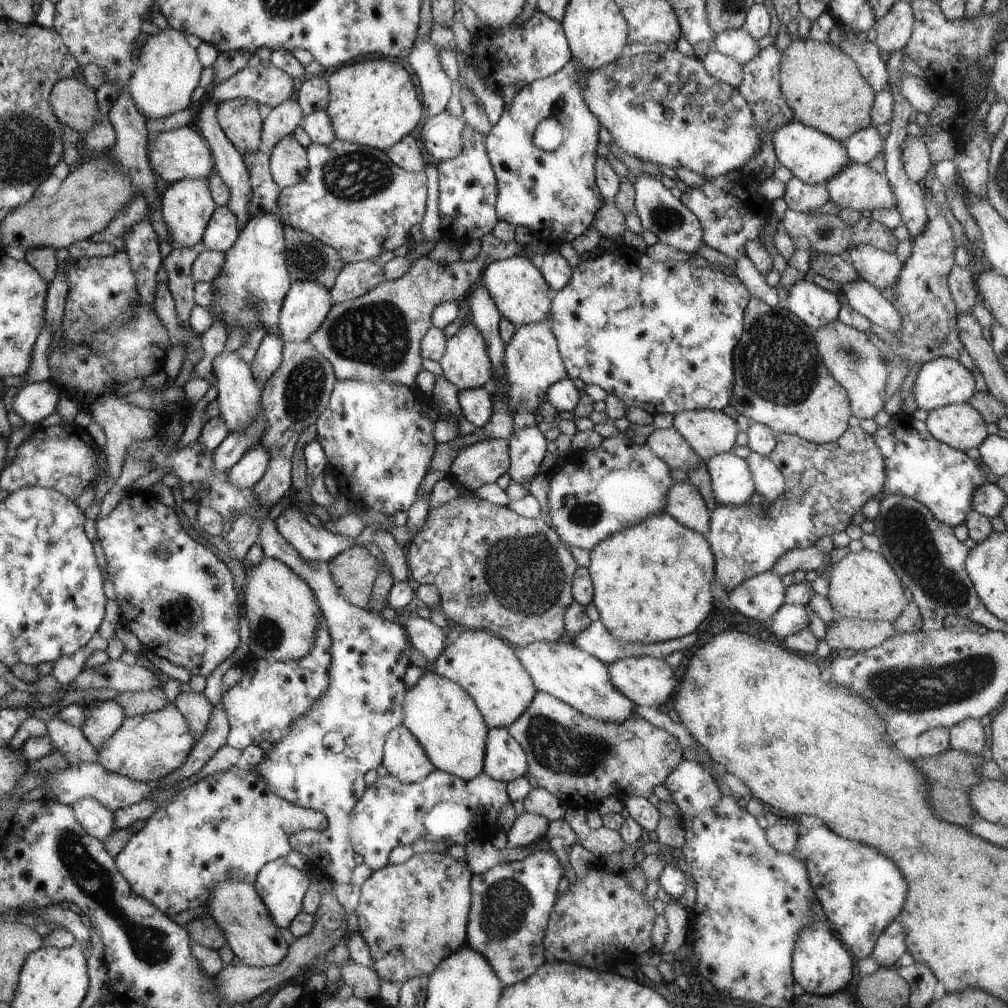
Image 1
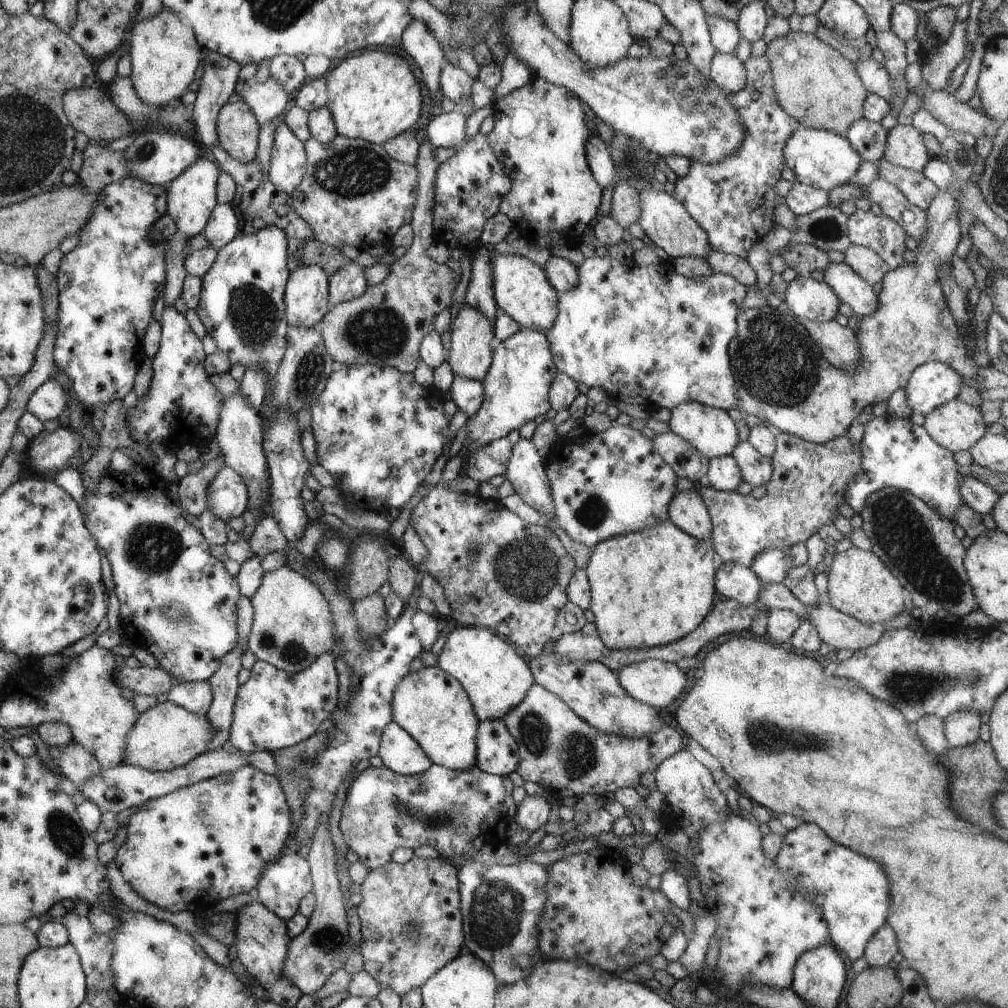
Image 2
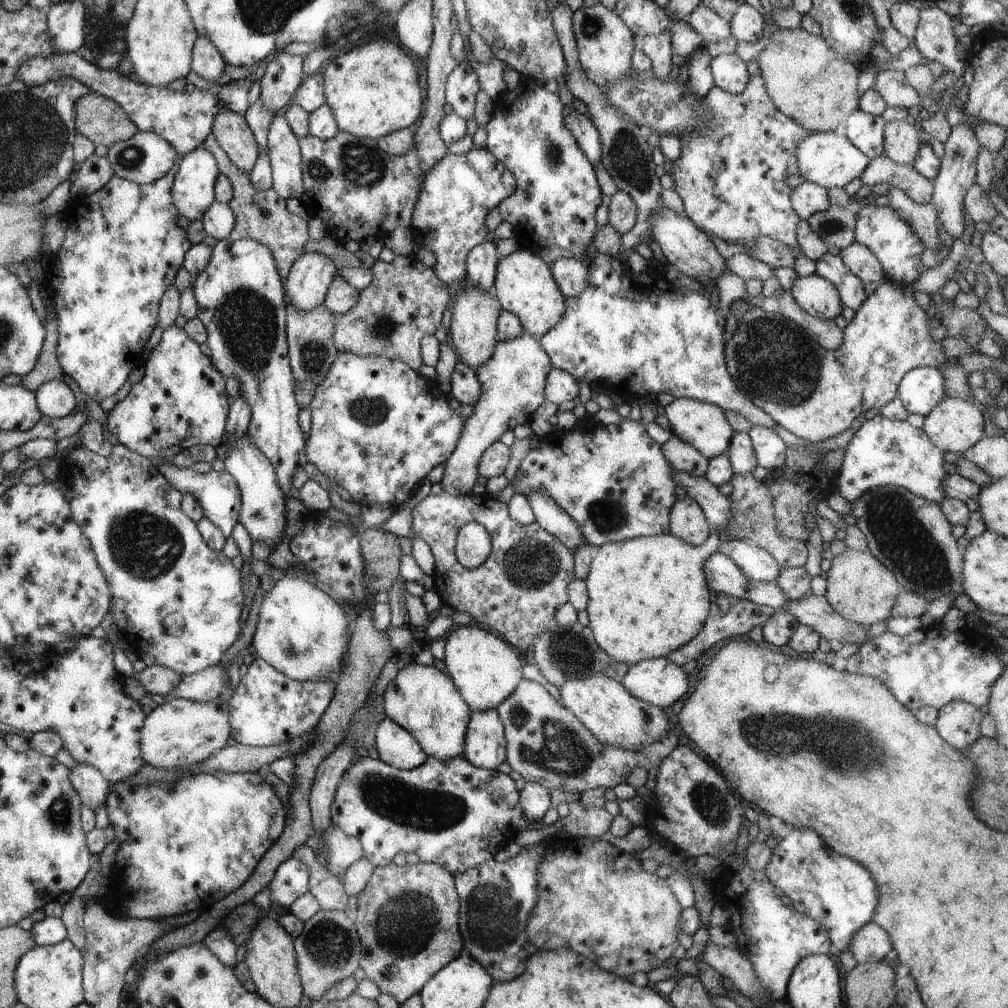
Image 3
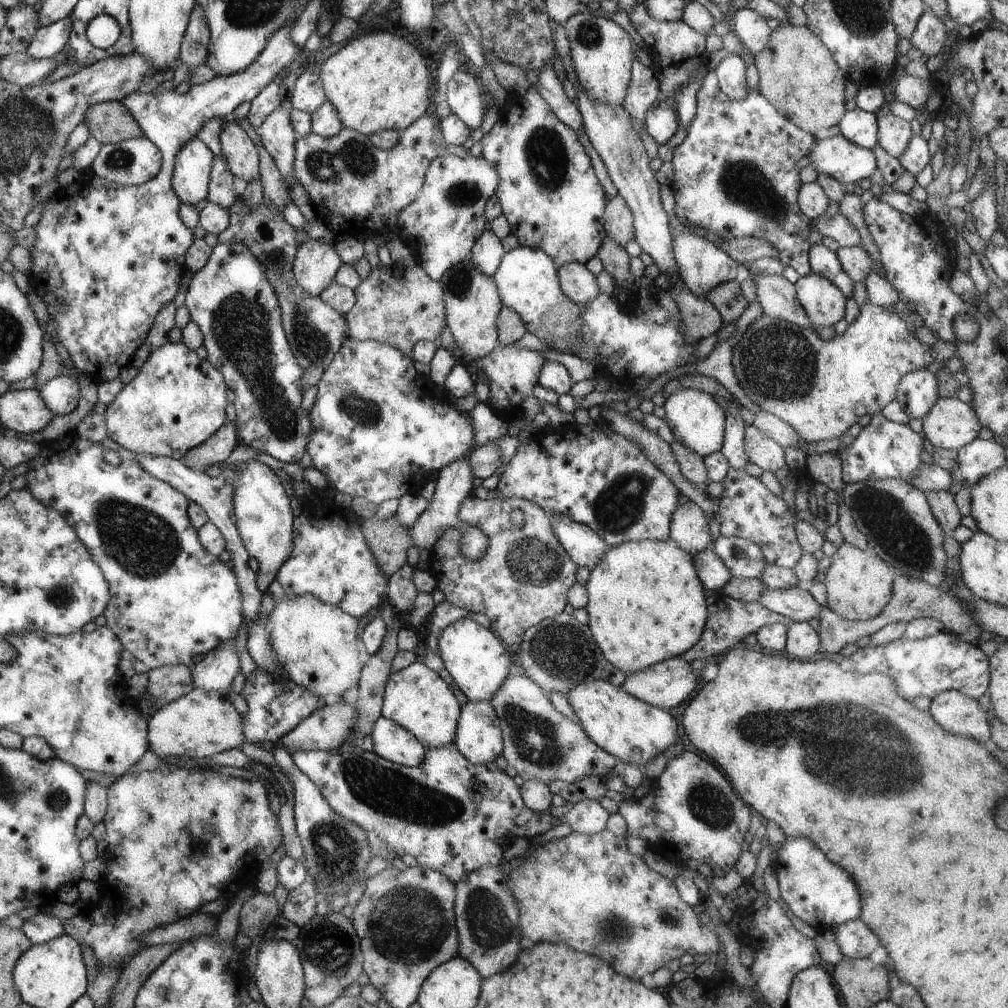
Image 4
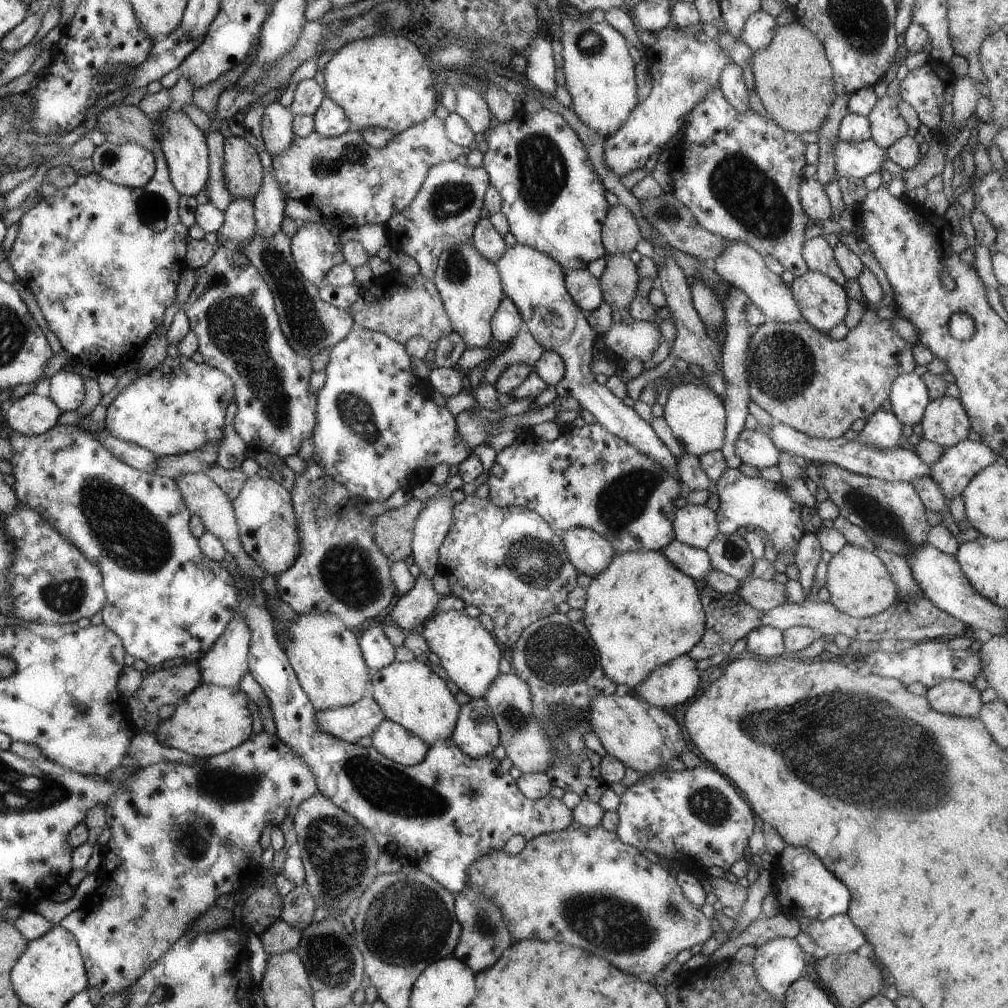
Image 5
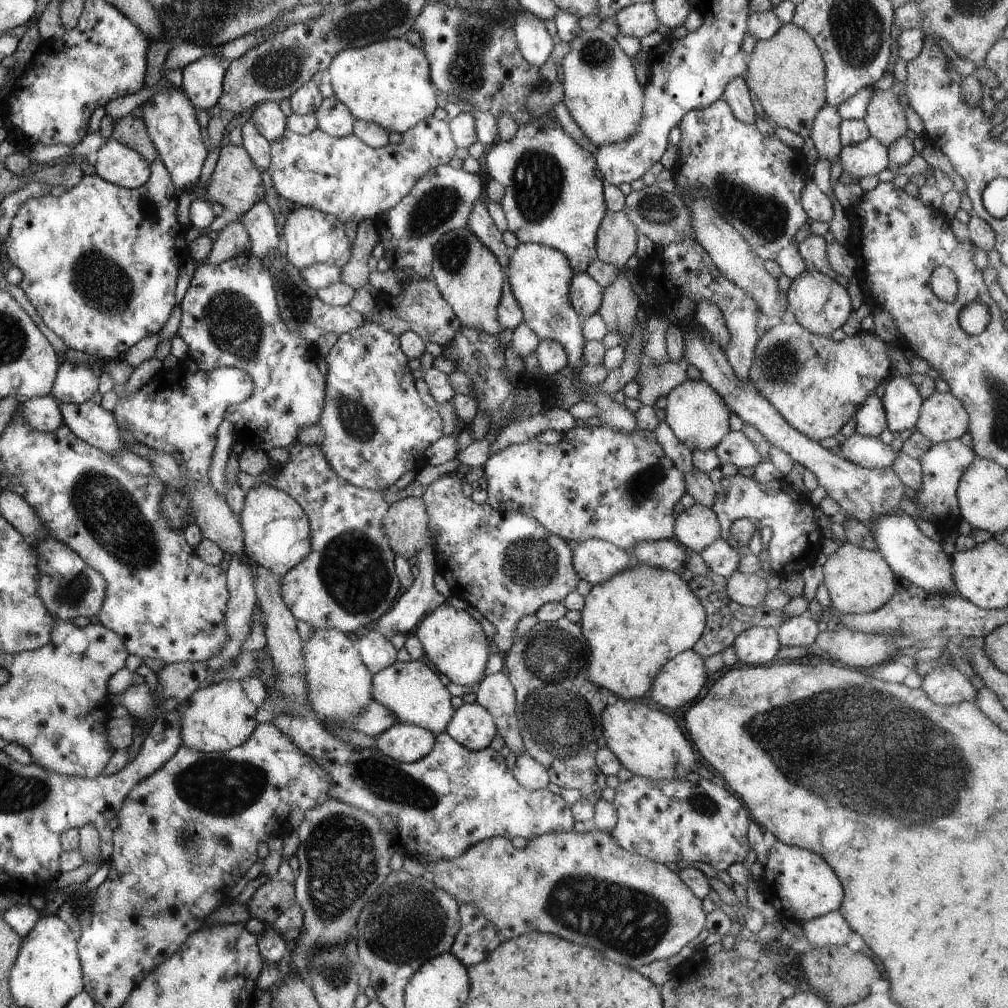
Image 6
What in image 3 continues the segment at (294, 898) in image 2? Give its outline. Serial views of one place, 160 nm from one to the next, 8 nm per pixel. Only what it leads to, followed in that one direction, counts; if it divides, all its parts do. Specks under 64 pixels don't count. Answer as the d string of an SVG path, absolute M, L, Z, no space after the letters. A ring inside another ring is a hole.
M290 857L286 859L277 869L274 878L267 886L270 888L271 900L279 902L289 910L289 906L300 896L308 892L308 878L306 866L302 861Z

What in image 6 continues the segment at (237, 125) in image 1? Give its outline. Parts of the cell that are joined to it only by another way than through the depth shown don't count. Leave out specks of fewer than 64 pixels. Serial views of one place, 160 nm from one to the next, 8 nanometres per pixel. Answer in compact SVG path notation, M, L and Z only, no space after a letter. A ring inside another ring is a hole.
M236 144L224 146L220 150L216 169L204 186L205 199L210 203L222 204L224 209L230 210L240 217L260 203L262 192L264 192L264 186L262 186L260 170L258 170L253 158L246 152L244 146L236 146Z

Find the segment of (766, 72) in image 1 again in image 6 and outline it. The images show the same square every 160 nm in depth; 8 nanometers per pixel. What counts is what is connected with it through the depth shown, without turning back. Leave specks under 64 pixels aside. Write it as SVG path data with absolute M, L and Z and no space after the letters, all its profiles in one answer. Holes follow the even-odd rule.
M723 99L716 100L707 108L688 112L678 128L682 133L682 140L679 145L680 160L674 166L675 193L682 198L710 198L714 210L746 240L753 253L765 262L776 262L783 275L792 281L807 272L806 264L798 251L798 242L794 240L796 233L807 228L810 223L800 202L802 190L811 173L802 151L788 148L776 134L763 136L755 124L737 120Z

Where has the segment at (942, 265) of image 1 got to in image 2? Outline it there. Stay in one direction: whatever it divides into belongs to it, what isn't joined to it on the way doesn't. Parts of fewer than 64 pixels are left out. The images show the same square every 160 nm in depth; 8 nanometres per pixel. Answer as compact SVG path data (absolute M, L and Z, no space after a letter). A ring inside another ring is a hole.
M942 189L936 193L936 196L932 199L930 206L925 210L927 214L927 231L925 238L922 241L918 241L918 263L908 264L904 262L902 266L895 268L894 270L889 270L882 279L882 291L877 296L877 309L868 316L861 317L861 325L858 331L855 332L858 339L858 346L861 352L861 361L857 366L857 369L838 368L833 364L830 364L821 354L820 348L814 342L814 339L808 334L808 331L802 326L799 319L794 316L794 314L780 312L774 307L769 307L767 304L762 308L752 307L740 309L737 314L737 333L735 337L729 342L728 354L730 357L730 366L735 378L735 385L737 388L737 395L739 398L739 408L742 410L744 415L752 414L759 418L764 424L771 424L774 426L776 432L788 433L804 440L810 441L811 443L825 443L829 440L835 439L839 436L844 436L847 434L849 427L856 420L857 416L865 410L866 407L874 406L878 402L886 402L896 390L899 388L905 388L908 379L912 374L912 371L920 365L930 361L938 361L939 363L947 364L951 366L956 372L964 378L964 380L971 380L978 370L978 366L974 363L972 358L968 358L968 350L965 348L963 341L963 336L960 334L959 326L954 320L950 309L948 308L945 294L943 293L942 287L940 286L940 281L937 277L937 270L940 265L950 264L949 260L952 255L956 253L956 247L958 242L962 237L960 232L960 221L958 221L958 210L960 210L959 202L948 192Z

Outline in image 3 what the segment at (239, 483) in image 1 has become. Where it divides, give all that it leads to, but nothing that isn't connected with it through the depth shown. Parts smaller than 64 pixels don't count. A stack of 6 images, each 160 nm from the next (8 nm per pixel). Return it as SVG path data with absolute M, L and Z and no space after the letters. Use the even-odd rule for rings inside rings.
M170 461L158 465L158 470L167 481L178 489L183 495L192 495L202 507L204 517L211 520L227 539L232 534L232 529L239 522L240 491L233 476L228 471L210 470L199 473L191 467L179 467Z

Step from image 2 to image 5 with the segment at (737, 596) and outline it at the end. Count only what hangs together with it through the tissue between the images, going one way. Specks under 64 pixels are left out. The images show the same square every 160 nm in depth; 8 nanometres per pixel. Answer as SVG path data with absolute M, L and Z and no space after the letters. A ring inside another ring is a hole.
M676 539L658 552L699 585L703 584L705 576L713 569L710 557L704 549L685 545Z

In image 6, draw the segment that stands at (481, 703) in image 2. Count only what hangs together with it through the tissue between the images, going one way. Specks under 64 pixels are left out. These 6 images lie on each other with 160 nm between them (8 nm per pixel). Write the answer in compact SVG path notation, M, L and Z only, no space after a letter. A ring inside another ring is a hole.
M444 603L418 624L415 634L437 673L446 675L457 685L473 687L482 682L486 664L492 654L490 640L487 639L481 624L472 618L468 611L456 610Z

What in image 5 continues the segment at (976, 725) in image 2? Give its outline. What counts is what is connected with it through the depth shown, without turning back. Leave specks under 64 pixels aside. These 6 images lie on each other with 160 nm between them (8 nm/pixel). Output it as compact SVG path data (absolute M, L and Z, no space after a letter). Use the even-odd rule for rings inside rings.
M958 679L943 680L929 688L925 697L934 710L961 717L978 717L983 705L975 685Z

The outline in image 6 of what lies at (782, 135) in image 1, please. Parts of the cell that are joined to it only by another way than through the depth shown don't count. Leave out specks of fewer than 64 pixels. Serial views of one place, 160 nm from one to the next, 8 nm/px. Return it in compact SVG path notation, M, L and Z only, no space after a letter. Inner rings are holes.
M870 136L856 145L844 146L839 155L844 172L860 179L878 175L889 166L887 147Z

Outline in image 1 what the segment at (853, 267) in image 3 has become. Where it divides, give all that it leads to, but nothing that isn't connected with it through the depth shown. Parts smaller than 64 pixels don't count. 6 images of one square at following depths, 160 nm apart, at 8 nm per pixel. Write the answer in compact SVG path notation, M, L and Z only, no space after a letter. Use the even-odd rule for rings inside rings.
M853 245L848 251L848 262L860 278L867 280L879 291L895 285L903 264L894 253L874 248L872 245Z

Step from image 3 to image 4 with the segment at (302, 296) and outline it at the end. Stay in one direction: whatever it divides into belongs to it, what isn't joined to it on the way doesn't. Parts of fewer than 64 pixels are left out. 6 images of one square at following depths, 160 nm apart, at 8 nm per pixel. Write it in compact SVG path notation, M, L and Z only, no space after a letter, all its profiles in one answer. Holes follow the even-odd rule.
M308 239L298 248L294 272L298 284L311 295L318 296L328 288L343 265L336 245Z

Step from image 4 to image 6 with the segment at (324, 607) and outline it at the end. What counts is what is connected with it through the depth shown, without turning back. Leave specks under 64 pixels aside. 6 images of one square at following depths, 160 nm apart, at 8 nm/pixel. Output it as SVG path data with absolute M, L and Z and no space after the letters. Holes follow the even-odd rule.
M336 628L313 630L312 638L304 643L304 656L308 698L318 715L350 720L372 702L372 673L368 672L368 666L360 658L360 650L354 648L354 642L346 634Z

